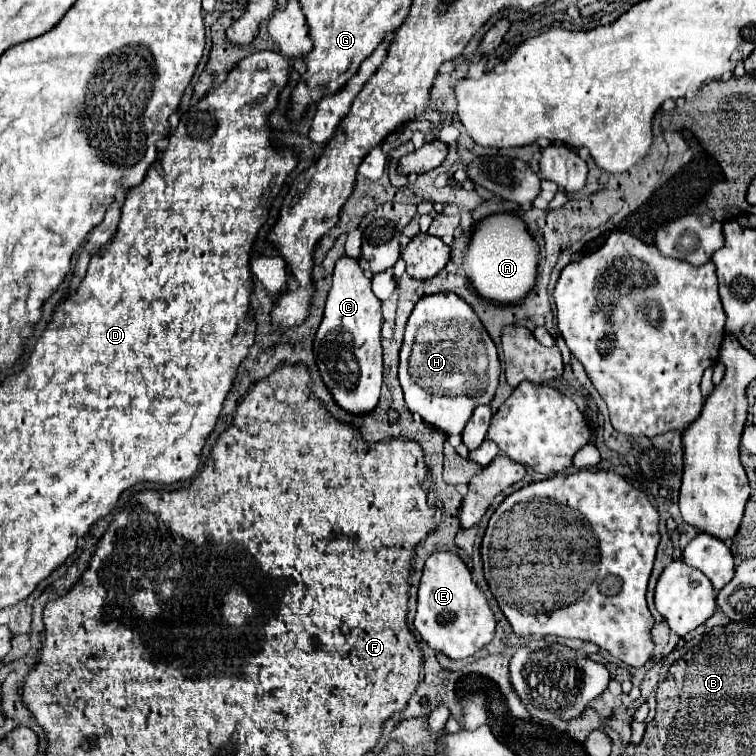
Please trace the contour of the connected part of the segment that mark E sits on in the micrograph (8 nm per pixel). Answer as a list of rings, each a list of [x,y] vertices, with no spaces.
[[[434,552],[428,556],[418,586],[418,610],[414,628],[432,650],[442,652],[450,660],[464,660],[492,640],[496,628],[494,614],[486,596],[472,582],[470,570],[458,554]]]

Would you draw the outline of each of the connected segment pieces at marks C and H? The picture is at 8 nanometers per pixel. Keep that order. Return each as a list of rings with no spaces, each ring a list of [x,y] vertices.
[[[342,256],[336,262],[332,288],[324,306],[324,318],[314,338],[314,356],[322,382],[330,390],[336,406],[356,416],[374,410],[380,400],[384,374],[380,328],[380,300],[370,288],[370,278],[366,278],[358,260]]]
[[[428,294],[420,298],[408,318],[404,344],[400,350],[400,384],[404,390],[404,400],[410,412],[420,414],[420,418],[444,434],[462,434],[472,412],[480,404],[488,404],[496,392],[500,376],[500,360],[494,342],[490,340],[480,318],[474,314],[472,306],[458,298],[458,294]]]

